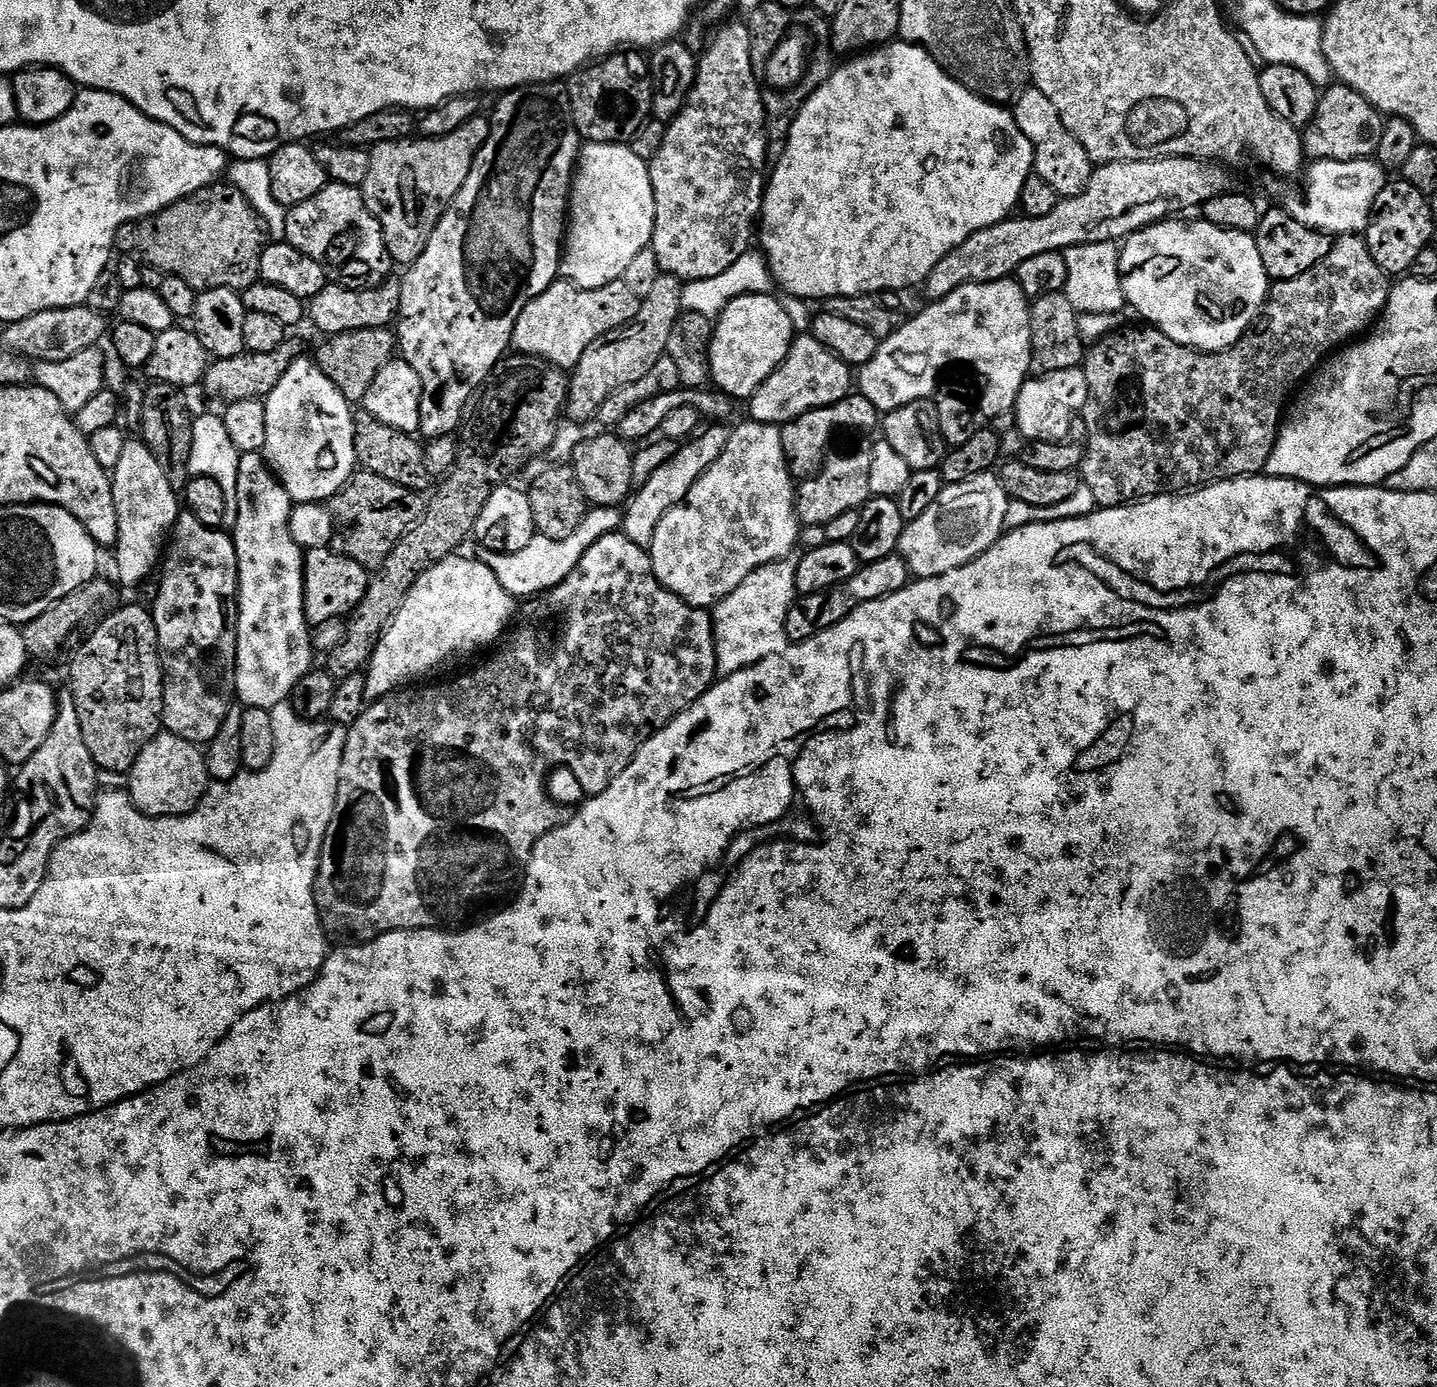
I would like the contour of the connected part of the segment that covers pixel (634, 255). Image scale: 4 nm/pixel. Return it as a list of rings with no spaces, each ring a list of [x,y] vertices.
[[[585,143],[581,147],[578,157],[578,167],[574,173],[574,179],[572,182],[572,191],[570,193],[570,205],[572,204],[572,229],[569,227],[566,232],[566,240],[576,253],[572,256],[572,272],[576,276],[584,276],[581,280],[578,280],[579,287],[587,288],[589,290],[593,288],[601,288],[606,286],[609,280],[614,280],[625,275],[624,271],[635,262],[640,256],[640,251],[643,248],[647,249],[652,243],[652,235],[654,234],[654,226],[656,225],[656,203],[654,202],[654,186],[652,185],[652,179],[648,173],[649,161],[644,160],[635,152],[634,149],[628,148],[627,143],[622,144],[589,144]]]

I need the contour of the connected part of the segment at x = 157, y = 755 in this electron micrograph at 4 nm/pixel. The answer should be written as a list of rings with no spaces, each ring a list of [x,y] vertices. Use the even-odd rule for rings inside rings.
[[[161,732],[140,752],[128,773],[128,793],[137,809],[150,817],[180,816],[192,811],[208,789],[207,757],[192,741]]]

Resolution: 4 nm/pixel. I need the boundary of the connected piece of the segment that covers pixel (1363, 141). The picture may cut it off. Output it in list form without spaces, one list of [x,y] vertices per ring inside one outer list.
[[[1339,82],[1323,89],[1316,102],[1316,113],[1303,129],[1304,154],[1309,161],[1367,160],[1375,157],[1382,140],[1385,117],[1362,94]]]

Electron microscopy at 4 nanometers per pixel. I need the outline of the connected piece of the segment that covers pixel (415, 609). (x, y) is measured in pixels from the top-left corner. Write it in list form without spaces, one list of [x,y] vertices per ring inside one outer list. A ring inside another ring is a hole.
[[[460,555],[448,556],[430,570],[423,572],[418,582],[414,582],[410,594],[406,594],[402,606],[396,611],[395,618],[380,635],[364,676],[369,701],[375,702],[383,696],[391,696],[393,692],[415,685],[420,682],[416,680],[430,675],[435,668],[442,667],[451,656],[460,656],[463,652],[476,652],[479,648],[491,649],[513,623],[511,620],[514,597],[503,588],[494,571],[484,565],[480,558],[467,560]]]

